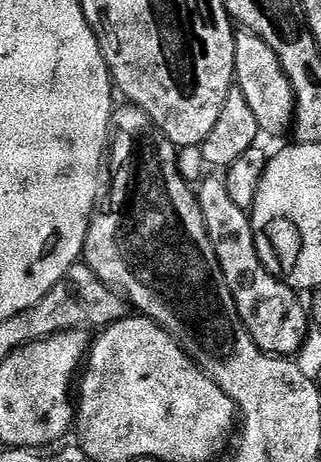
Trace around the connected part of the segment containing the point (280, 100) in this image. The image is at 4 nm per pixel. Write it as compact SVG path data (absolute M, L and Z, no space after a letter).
M247 31L236 38L235 84L246 95L246 103L250 103L250 111L254 111L254 119L258 119L258 127L265 138L280 137L294 125L296 91L282 71L278 55Z

